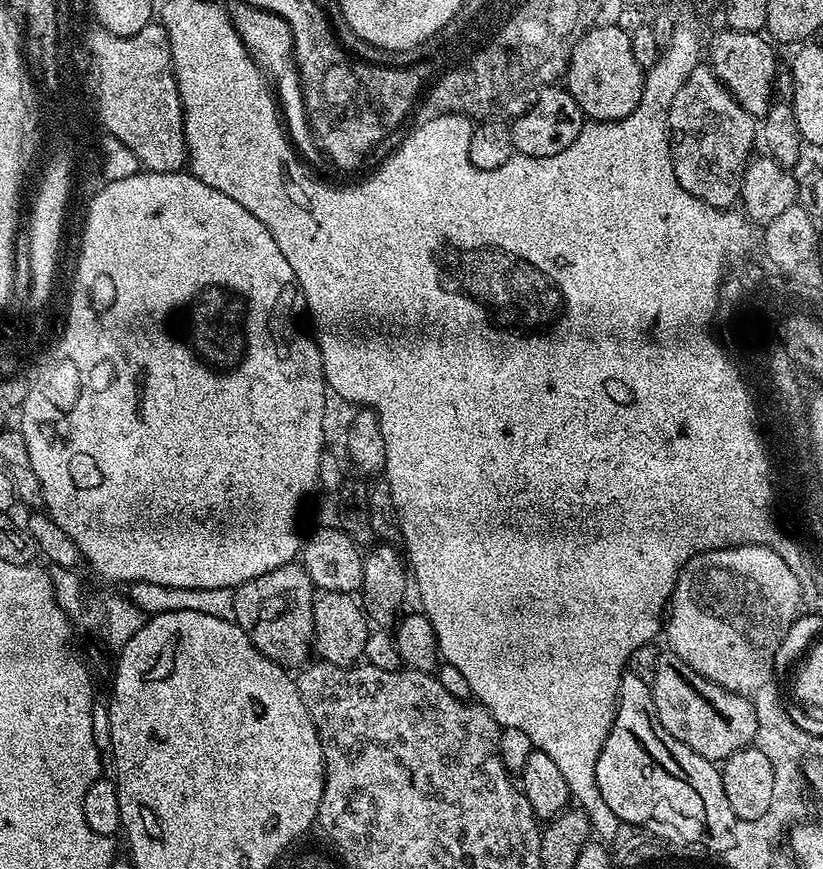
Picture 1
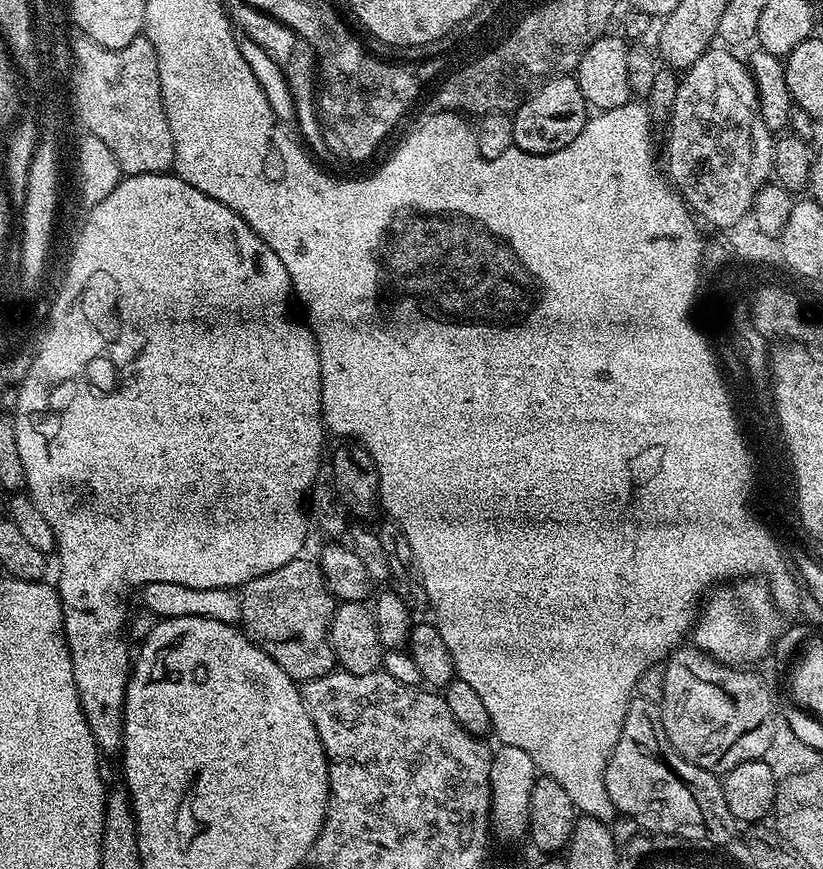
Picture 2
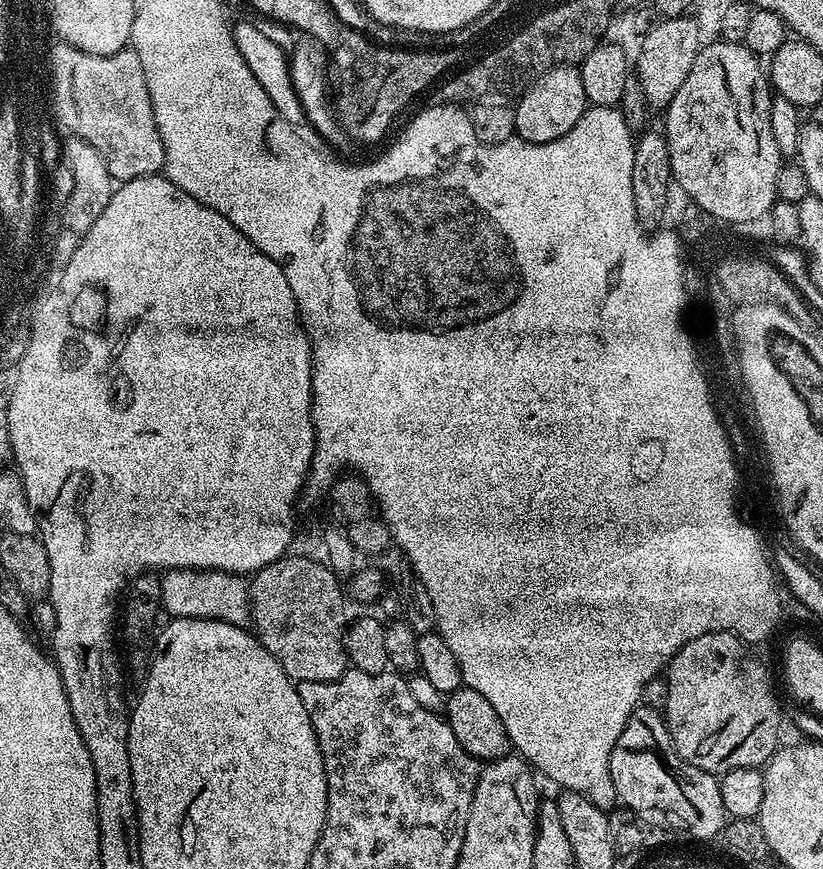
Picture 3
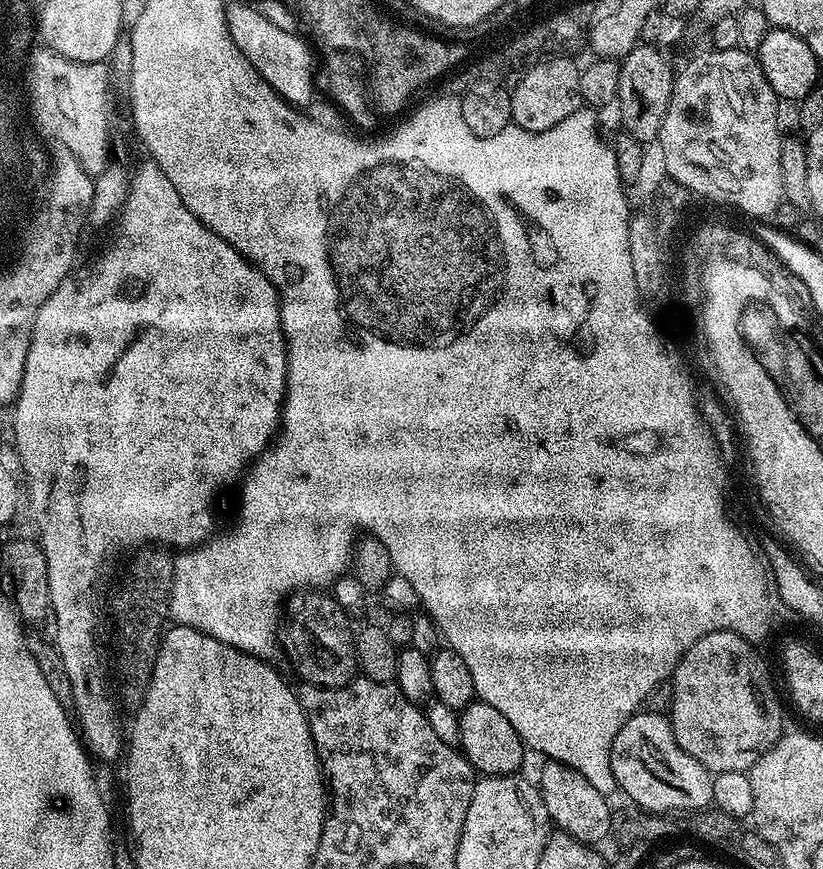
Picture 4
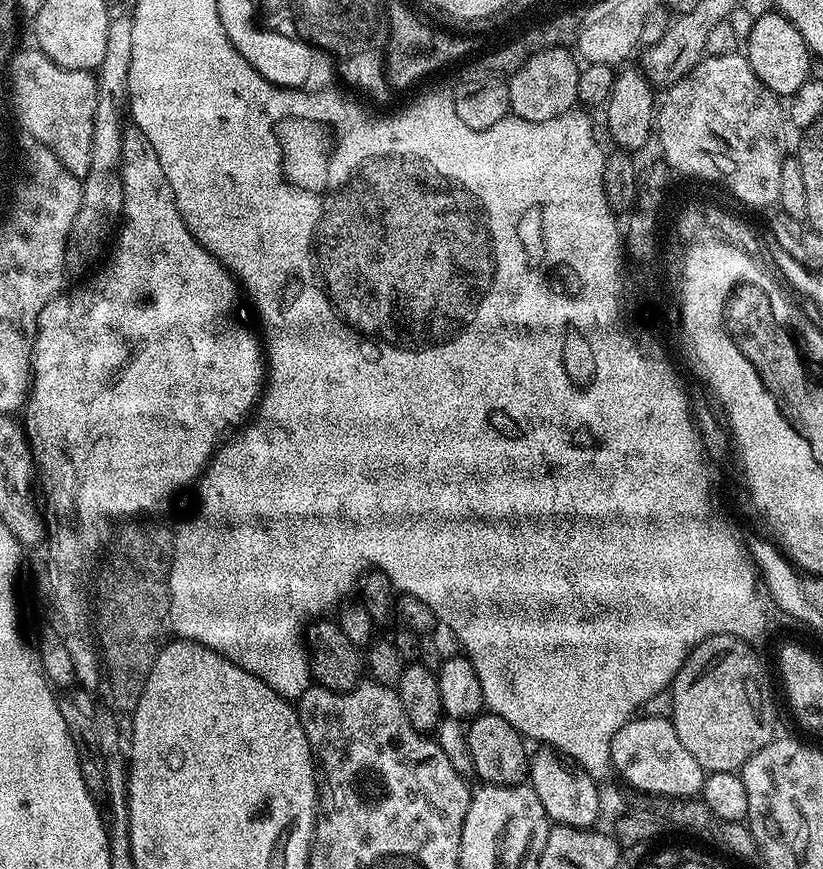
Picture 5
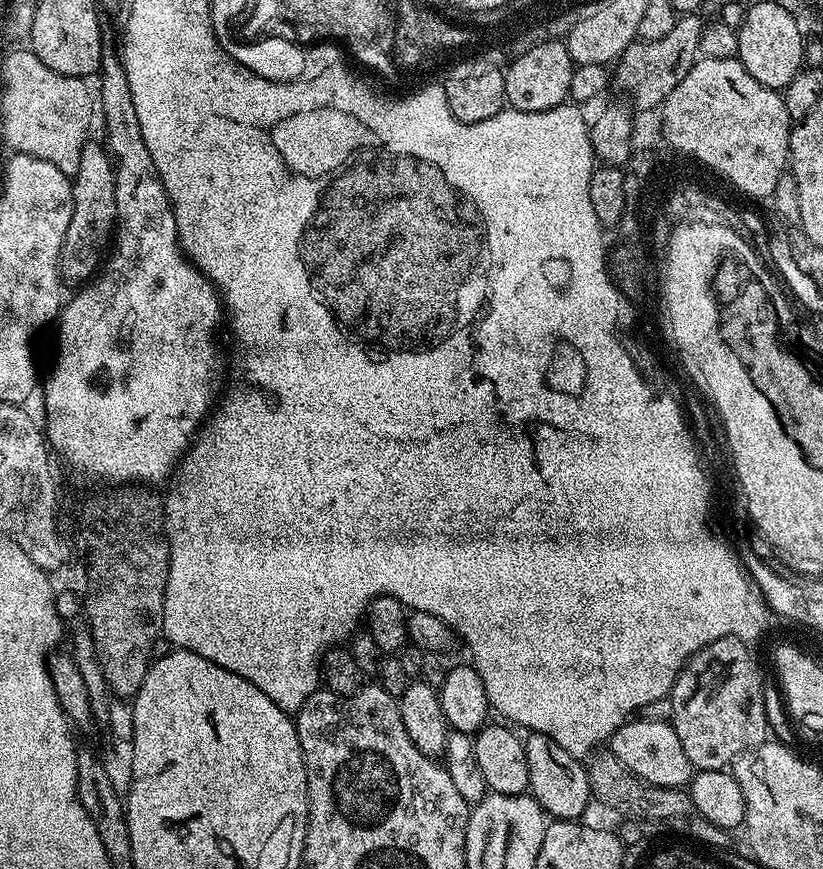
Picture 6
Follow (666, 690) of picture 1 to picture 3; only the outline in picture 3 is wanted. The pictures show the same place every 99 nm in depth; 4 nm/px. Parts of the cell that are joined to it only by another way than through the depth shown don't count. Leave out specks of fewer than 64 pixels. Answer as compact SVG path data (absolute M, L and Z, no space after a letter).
M711 632L702 634L702 638L694 638L694 642L686 642L682 650L666 665L666 679L668 682L668 697L666 706L662 709L664 723L668 725L668 733L672 739L674 750L690 766L698 766L698 770L723 774L735 768L760 768L772 759L772 753L777 751L780 740L780 704L776 701L776 692L772 689L772 680L764 669L764 664L758 657L752 656L753 649L745 644L740 637L733 632Z

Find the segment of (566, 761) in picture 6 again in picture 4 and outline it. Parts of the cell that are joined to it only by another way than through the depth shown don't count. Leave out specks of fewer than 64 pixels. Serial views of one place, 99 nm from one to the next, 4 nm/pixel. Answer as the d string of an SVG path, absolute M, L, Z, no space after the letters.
M555 762L545 763L545 768L540 772L538 787L540 797L548 811L548 819L553 825L556 824L561 833L566 836L573 836L575 840L589 846L600 846L605 839L609 839L612 831L613 809L608 808L609 797L603 792L594 790L582 774L576 770Z

